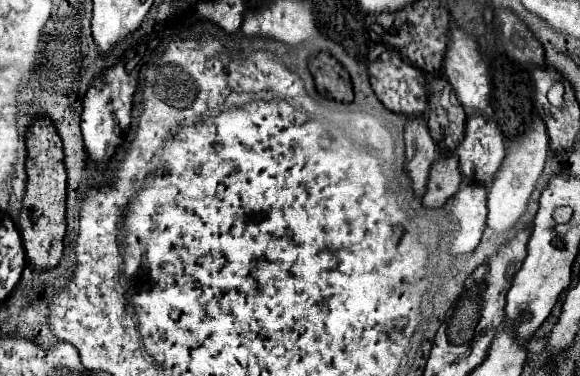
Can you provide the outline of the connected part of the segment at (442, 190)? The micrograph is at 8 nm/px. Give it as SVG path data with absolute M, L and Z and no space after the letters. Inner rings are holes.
M456 155L440 157L430 169L428 193L424 195L424 205L442 207L450 199L450 195L458 191L460 181L462 181L462 175L460 175L458 157Z

